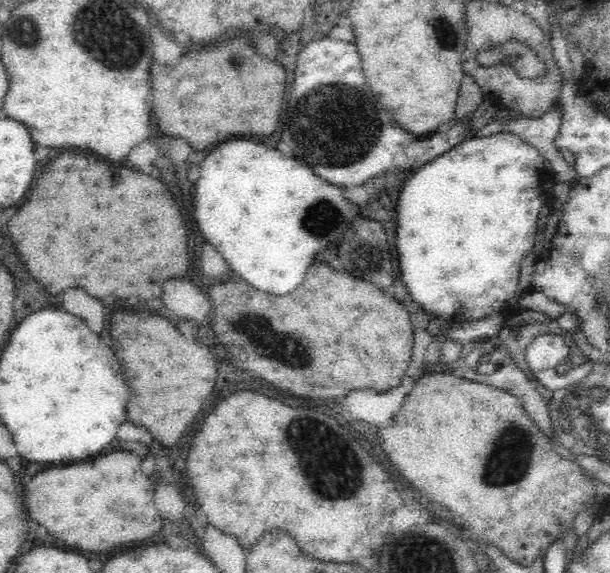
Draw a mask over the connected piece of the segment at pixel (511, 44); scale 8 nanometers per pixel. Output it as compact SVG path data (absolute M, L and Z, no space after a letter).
M508 40L506 43L479 50L476 62L490 69L496 65L508 65L520 78L543 77L545 64L536 51L524 43Z

